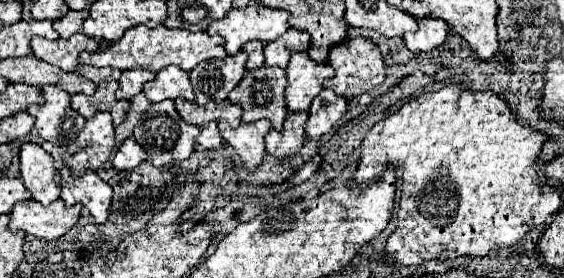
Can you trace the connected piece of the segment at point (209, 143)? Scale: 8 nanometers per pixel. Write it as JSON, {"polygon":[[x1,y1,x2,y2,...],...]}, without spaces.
{"polygon":[[215,121,205,123,205,125,201,127,201,133,197,135,197,143,199,143,203,149,217,149,217,147,223,143]]}

